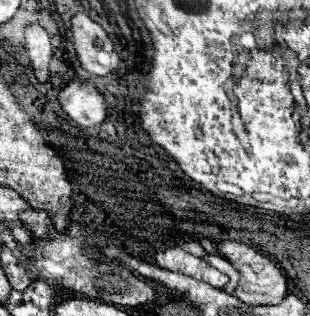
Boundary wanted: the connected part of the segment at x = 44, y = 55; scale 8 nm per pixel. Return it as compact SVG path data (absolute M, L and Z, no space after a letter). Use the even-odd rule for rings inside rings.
M29 25L25 31L25 49L35 69L37 79L43 83L49 79L49 65L53 61L53 45L49 33L41 25Z

